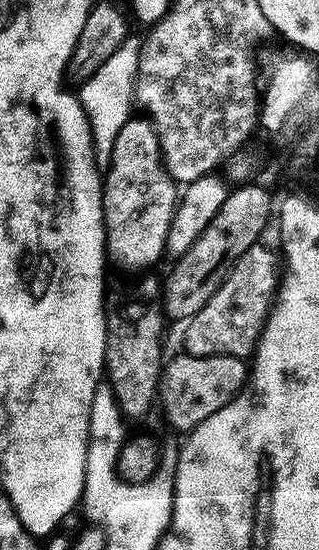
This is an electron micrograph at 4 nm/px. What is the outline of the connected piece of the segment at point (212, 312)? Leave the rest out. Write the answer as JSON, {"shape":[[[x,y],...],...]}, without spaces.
{"shape":[[[264,244],[251,246],[246,252],[242,252],[240,259],[234,263],[224,283],[202,304],[199,312],[193,318],[187,319],[184,330],[183,349],[194,356],[234,356],[235,358],[251,359],[256,341],[268,318],[268,311],[272,309],[274,295],[278,289],[278,258],[264,247]]]}

